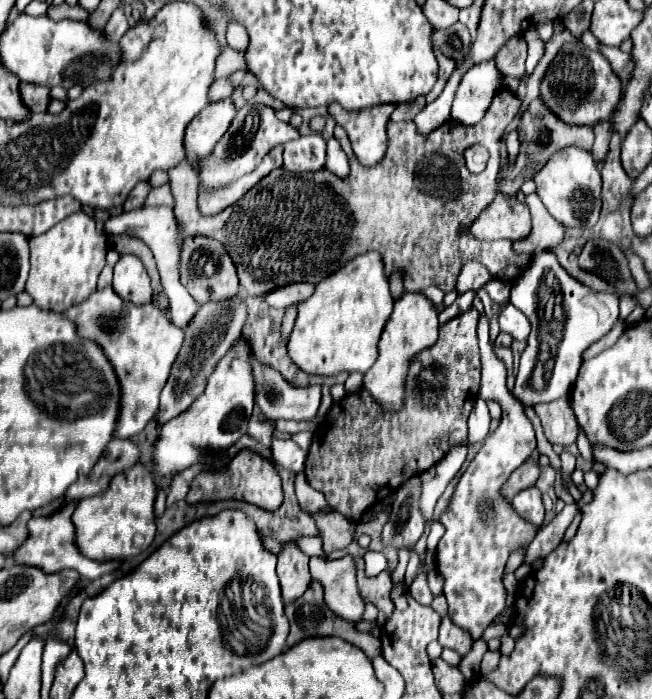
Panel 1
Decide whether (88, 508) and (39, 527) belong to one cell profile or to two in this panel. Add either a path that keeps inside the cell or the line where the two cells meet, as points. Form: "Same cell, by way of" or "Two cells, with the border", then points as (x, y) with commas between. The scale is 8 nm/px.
Two cells, with the border (79, 501), (78, 507), (72, 516), (72, 522), (76, 527), (76, 544), (80, 552), (92, 560), (123, 561)

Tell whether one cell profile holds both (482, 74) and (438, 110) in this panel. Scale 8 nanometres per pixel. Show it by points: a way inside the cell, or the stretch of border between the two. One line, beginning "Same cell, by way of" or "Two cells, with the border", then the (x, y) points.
Two cells, with the border (451, 120), (449, 113), (452, 109), (453, 97), (456, 95), (457, 85), (460, 85), (461, 77), (473, 64)

